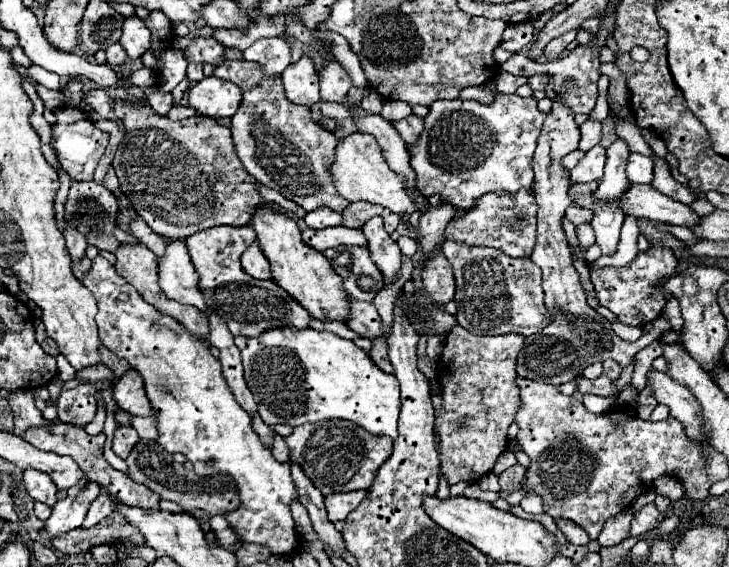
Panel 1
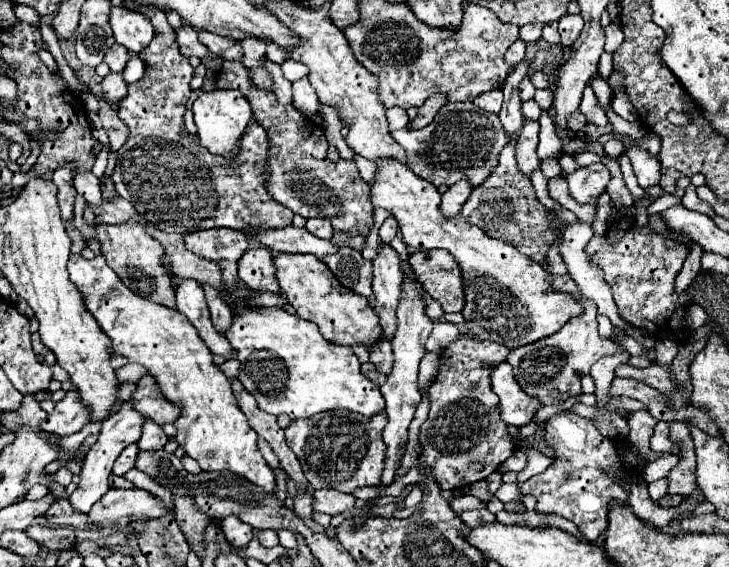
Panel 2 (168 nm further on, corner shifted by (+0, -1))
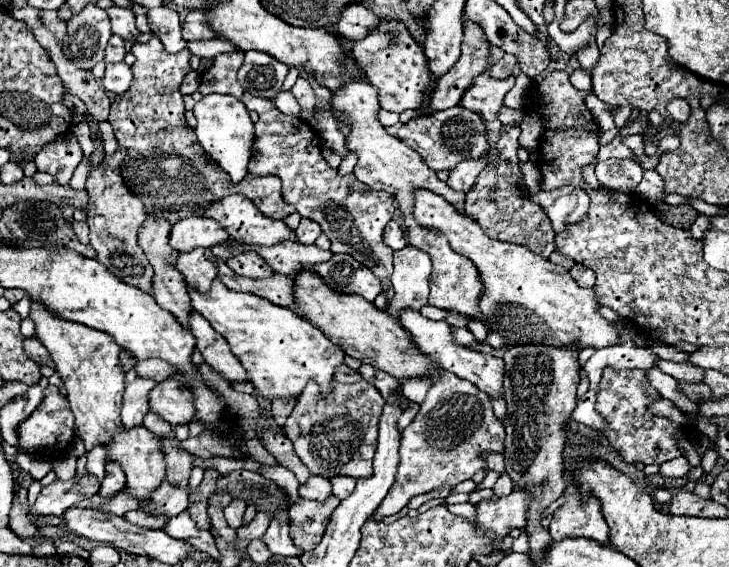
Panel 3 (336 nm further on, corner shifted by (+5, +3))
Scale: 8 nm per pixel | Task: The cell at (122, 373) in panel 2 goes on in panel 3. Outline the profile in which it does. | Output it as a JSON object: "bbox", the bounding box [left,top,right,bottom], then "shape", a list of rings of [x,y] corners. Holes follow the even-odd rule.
{"bbox":[134,359,174,381],"shape":[[[148,359],[148,361],[138,361],[134,365],[134,371],[138,373],[138,377],[142,379],[154,379],[154,381],[160,381],[160,379],[168,379],[174,375],[172,367],[168,367],[168,363],[160,361],[160,359]]]}

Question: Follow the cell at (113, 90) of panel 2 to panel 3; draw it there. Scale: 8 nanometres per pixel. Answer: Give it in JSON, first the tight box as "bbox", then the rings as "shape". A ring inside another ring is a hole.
{"bbox":[102,61,132,93],"shape":[[[124,61],[106,65],[106,75],[102,79],[102,85],[106,91],[124,93],[130,87],[130,81],[132,81],[132,71]]]}

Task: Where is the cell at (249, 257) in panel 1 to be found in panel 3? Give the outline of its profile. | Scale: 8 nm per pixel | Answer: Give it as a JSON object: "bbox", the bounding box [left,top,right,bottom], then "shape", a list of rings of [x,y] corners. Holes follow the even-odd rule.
{"bbox":[228,251,274,279],"shape":[[[244,251],[244,253],[238,253],[234,257],[230,257],[228,261],[228,267],[232,271],[236,271],[238,275],[242,277],[250,277],[250,279],[266,279],[270,275],[274,275],[272,267],[260,259],[260,255],[256,251]]]}

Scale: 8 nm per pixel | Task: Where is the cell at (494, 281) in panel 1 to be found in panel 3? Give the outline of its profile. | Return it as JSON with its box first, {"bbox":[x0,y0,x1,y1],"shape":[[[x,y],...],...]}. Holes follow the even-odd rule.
{"bbox":[412,189,616,347],"shape":[[[414,189],[414,211],[412,211],[414,219],[418,221],[420,227],[426,227],[430,231],[438,231],[442,235],[446,235],[450,247],[464,255],[466,259],[470,259],[478,273],[480,273],[480,281],[482,281],[482,297],[478,303],[478,309],[484,317],[484,321],[488,323],[488,331],[498,331],[506,337],[508,345],[522,345],[522,343],[544,343],[544,345],[572,345],[572,343],[580,343],[580,347],[608,347],[612,343],[616,343],[616,329],[610,321],[602,319],[596,313],[596,299],[594,299],[594,291],[592,289],[584,289],[578,287],[576,281],[568,275],[566,269],[552,265],[548,259],[528,251],[528,247],[524,245],[516,245],[516,243],[506,243],[506,241],[496,241],[490,239],[484,231],[480,231],[478,223],[474,219],[468,219],[468,215],[458,213],[456,207],[452,203],[448,203],[444,197],[428,191],[428,189]]]}

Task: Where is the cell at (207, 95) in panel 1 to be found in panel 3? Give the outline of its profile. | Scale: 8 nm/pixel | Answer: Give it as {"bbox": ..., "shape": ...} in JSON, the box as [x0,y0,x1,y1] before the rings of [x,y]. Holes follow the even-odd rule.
{"bbox":[194,95,254,183],"shape":[[[206,95],[202,101],[194,105],[194,115],[196,115],[196,135],[204,151],[232,177],[234,183],[244,179],[248,173],[248,159],[250,159],[250,143],[254,139],[254,123],[250,121],[248,109],[244,107],[242,101],[238,101],[232,95]]]}

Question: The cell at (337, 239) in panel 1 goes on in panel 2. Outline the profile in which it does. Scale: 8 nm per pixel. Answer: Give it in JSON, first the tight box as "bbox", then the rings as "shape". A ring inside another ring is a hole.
{"bbox":[255,225,337,257],"shape":[[[293,225],[283,229],[257,231],[255,237],[273,253],[311,253],[315,257],[325,257],[337,251],[337,247],[329,239],[319,239],[307,229],[297,229]]]}

